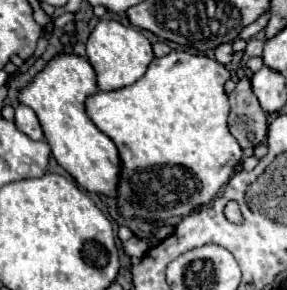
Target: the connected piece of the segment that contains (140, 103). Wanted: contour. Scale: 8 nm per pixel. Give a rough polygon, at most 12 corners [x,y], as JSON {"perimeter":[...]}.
{"perimeter":[[154,58],[86,100],[122,158],[122,216],[216,198],[242,160],[230,72]]}

